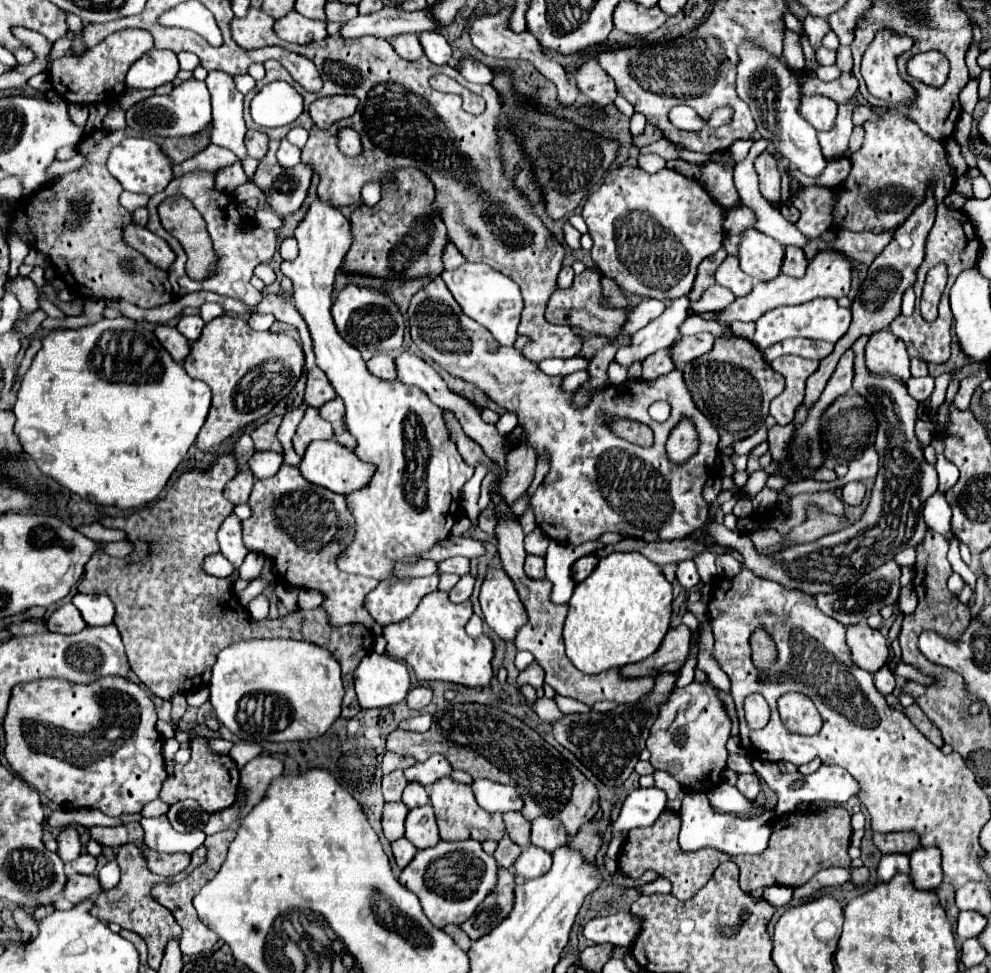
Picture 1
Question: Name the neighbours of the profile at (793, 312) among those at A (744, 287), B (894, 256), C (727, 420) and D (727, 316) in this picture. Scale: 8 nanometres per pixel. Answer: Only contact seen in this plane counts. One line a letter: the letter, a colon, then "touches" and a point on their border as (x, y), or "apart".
A: apart
B: touches (848, 327)
C: touches (756, 345)
D: touches (796, 305)

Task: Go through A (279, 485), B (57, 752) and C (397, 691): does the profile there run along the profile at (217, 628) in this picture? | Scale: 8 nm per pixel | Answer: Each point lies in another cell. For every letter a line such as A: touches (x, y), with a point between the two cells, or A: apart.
A: touches (346, 623)
B: touches (146, 689)
C: touches (353, 680)

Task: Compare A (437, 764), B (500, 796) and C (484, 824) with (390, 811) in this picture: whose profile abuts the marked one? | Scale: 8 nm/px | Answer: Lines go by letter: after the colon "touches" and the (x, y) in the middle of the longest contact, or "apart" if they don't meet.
A: apart
B: apart
C: apart

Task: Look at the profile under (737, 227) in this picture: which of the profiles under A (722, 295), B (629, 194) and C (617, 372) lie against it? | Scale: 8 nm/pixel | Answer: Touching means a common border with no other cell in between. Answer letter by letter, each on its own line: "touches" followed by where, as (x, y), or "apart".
A: apart
B: touches (724, 222)
C: apart

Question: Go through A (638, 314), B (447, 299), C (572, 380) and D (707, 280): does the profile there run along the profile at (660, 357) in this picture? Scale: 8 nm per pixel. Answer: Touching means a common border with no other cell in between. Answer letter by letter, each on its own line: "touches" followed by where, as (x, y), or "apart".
A: apart
B: touches (660, 376)
C: apart
D: apart

